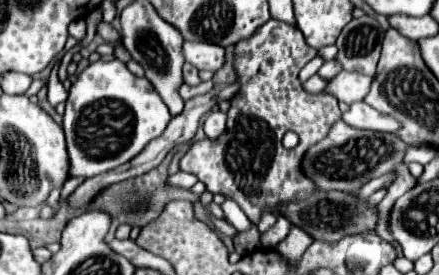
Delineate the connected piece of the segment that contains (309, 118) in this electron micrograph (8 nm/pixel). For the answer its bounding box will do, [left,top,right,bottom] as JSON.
[181,18,379,256]

